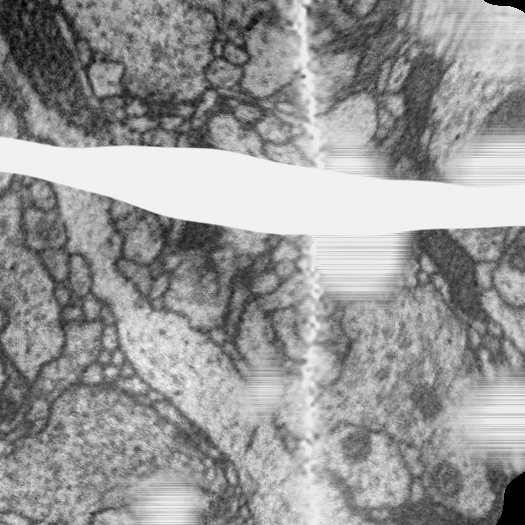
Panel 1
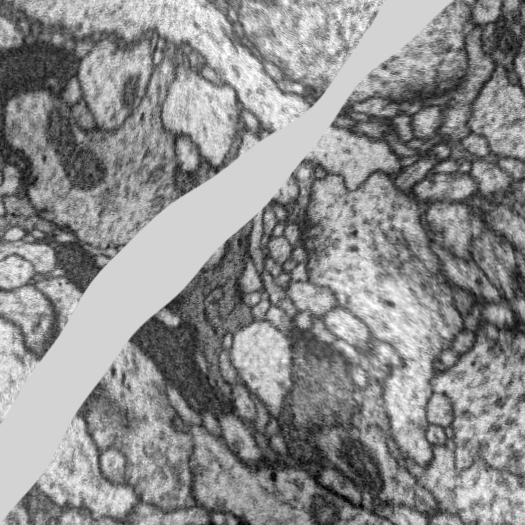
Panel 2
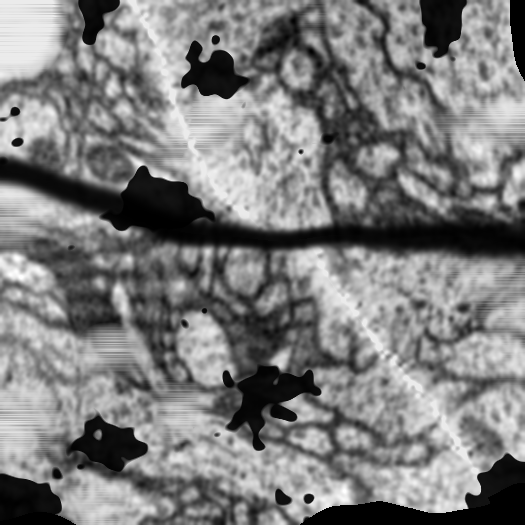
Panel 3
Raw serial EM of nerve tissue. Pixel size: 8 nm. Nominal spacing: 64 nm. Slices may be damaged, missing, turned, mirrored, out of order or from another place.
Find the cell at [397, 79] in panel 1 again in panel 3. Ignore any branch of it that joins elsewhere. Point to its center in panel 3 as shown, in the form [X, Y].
[175, 370]

